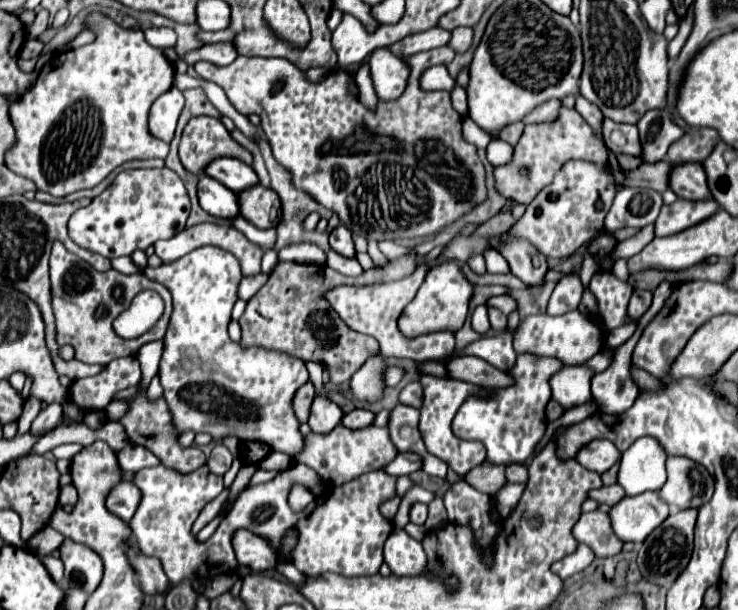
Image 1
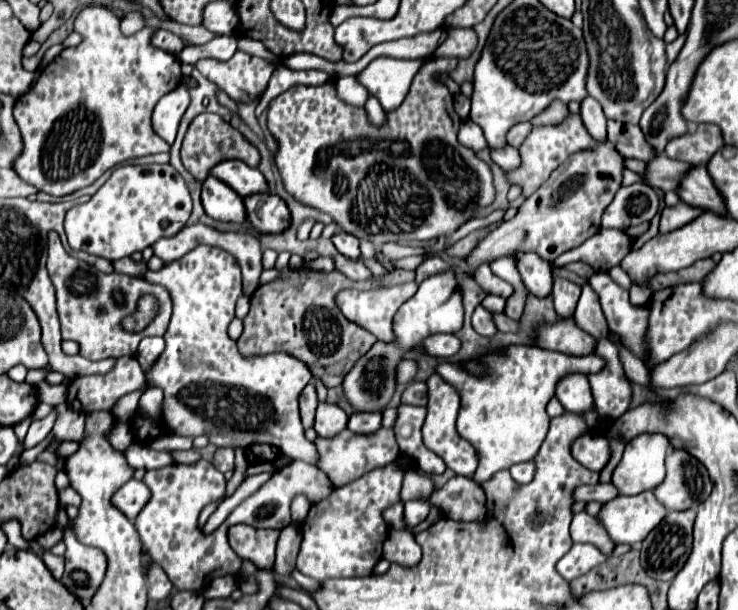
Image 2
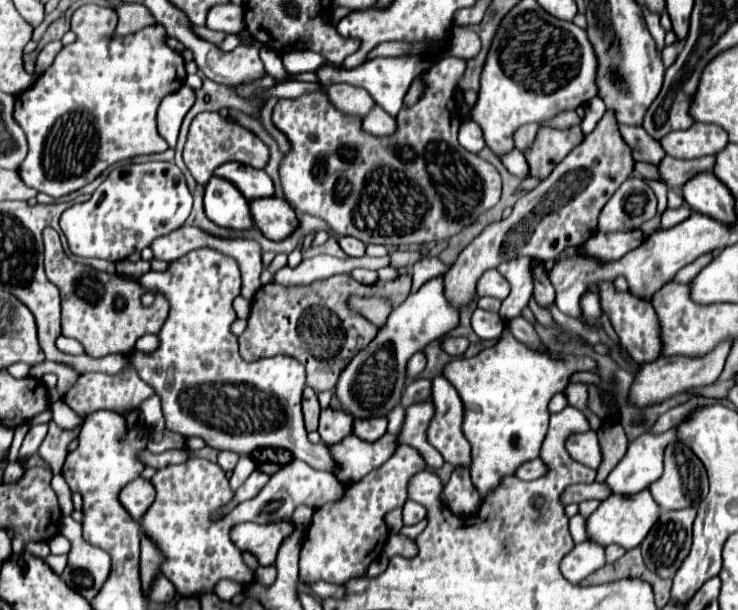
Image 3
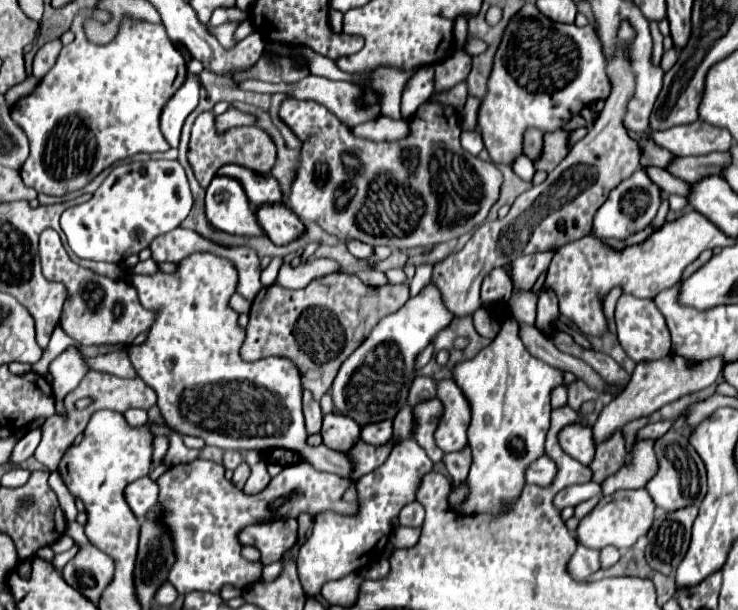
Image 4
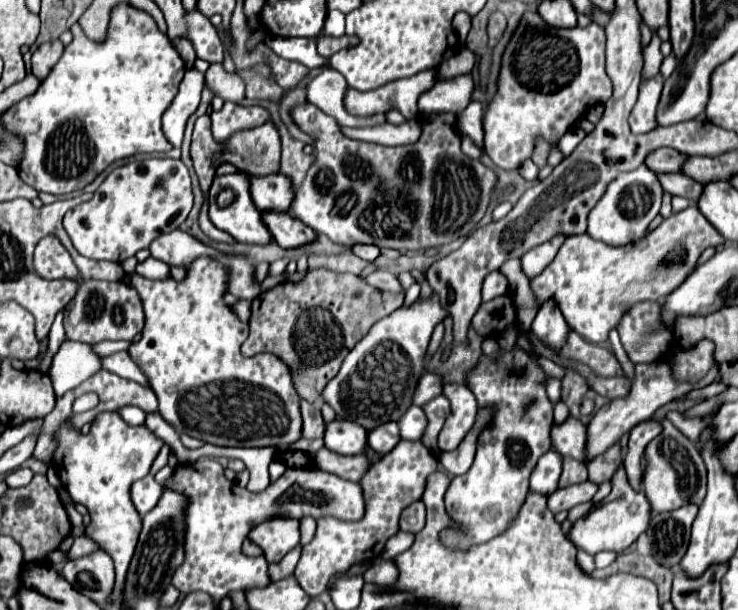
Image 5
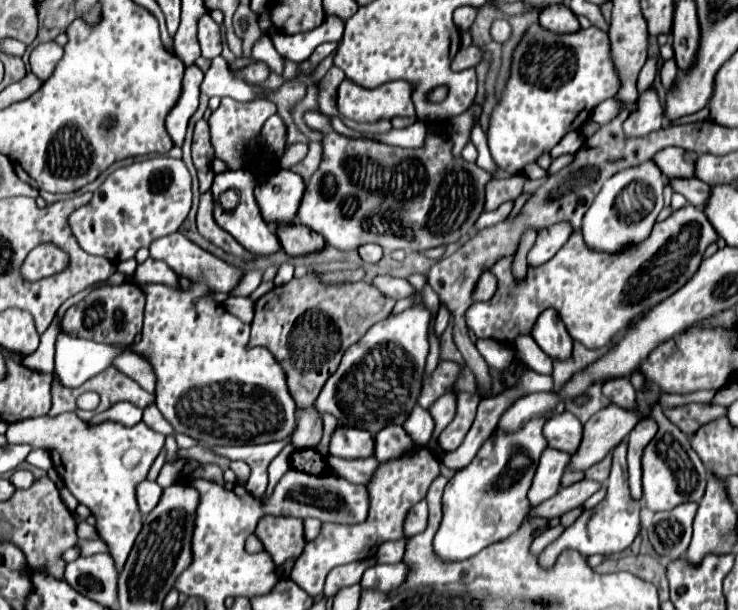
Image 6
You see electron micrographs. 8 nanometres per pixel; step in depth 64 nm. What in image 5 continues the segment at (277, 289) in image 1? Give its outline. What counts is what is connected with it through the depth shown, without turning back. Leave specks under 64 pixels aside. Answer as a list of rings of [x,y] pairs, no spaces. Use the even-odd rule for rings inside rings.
[[[310,270],[300,282],[284,282],[252,300],[250,336],[242,344],[242,354],[270,352],[284,360],[292,372],[296,392],[302,400],[320,398],[346,354],[360,342],[372,324],[404,302],[404,292],[382,292],[366,284],[356,274],[336,274],[330,270]]]

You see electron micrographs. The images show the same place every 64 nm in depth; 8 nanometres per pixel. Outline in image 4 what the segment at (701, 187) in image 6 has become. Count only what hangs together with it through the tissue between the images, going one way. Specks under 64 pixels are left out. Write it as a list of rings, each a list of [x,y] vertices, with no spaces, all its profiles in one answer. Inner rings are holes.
[[[646,168],[648,176],[652,178],[654,184],[660,186],[662,192],[666,194],[678,194],[678,196],[690,196],[692,186],[684,184],[684,180],[676,180],[676,176],[672,176],[668,170],[662,168]]]

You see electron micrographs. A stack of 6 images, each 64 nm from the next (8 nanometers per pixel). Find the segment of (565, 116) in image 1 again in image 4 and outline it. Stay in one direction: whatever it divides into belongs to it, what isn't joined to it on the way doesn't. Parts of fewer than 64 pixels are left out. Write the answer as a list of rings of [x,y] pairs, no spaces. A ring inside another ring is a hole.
[[[560,130],[560,132],[550,132],[550,134],[544,134],[544,150],[542,150],[542,156],[534,162],[536,170],[554,170],[562,160],[564,156],[568,154],[568,132]]]

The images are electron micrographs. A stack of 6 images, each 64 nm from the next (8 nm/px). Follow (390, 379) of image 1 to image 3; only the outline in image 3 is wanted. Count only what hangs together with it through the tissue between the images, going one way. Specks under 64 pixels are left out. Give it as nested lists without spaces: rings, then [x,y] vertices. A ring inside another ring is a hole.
[[[416,352],[410,362],[408,362],[408,380],[414,380],[426,366],[426,354],[424,352]]]

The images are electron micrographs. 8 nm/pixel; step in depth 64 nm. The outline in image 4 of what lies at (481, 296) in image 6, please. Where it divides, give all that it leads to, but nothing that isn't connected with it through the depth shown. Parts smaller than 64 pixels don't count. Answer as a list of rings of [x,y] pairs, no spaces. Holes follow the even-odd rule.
[[[502,268],[492,270],[484,278],[484,284],[482,284],[484,302],[506,302],[510,298],[510,294],[512,294],[512,280]]]

